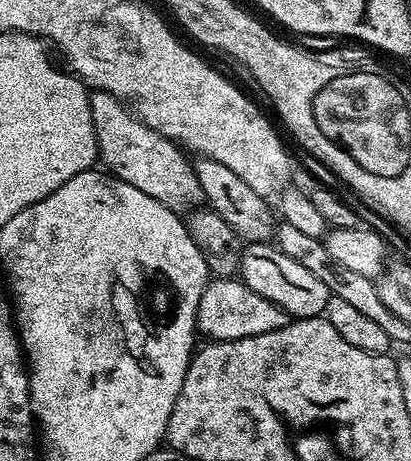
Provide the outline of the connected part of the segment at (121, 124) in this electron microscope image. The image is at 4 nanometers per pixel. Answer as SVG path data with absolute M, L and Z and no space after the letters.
M90 92L90 114L93 115L102 164L112 176L132 184L175 212L182 212L202 202L203 191L195 168L184 150L139 120L123 102L108 92Z

